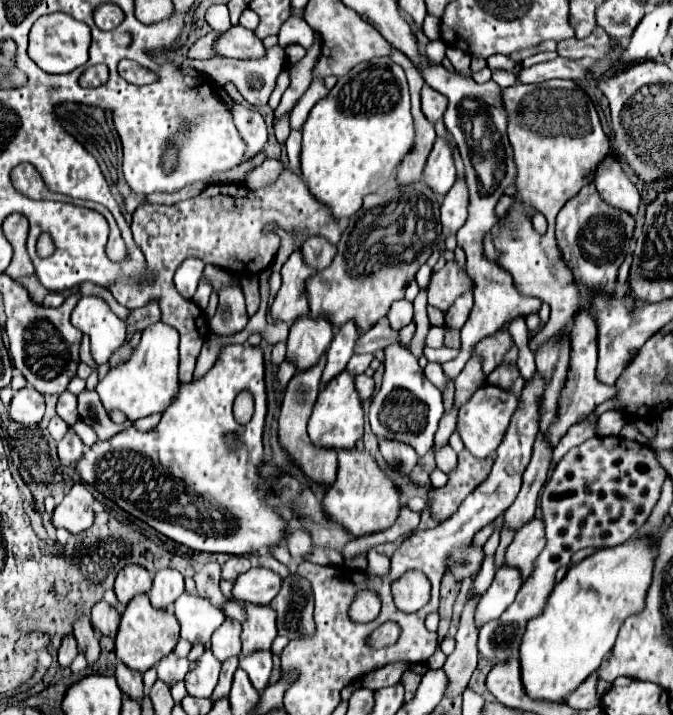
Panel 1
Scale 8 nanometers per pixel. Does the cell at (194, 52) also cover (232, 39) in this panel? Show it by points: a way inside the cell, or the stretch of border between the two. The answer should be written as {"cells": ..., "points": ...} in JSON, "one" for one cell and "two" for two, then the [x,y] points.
{"cells":"two","points":[[219,56],[218,52],[214,49],[214,45],[215,42],[222,36],[222,33]]}

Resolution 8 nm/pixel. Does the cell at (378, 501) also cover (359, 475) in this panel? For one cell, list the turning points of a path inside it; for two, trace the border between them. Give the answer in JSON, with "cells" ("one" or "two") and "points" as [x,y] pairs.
{"cells":"one","points":[[355,498]]}

